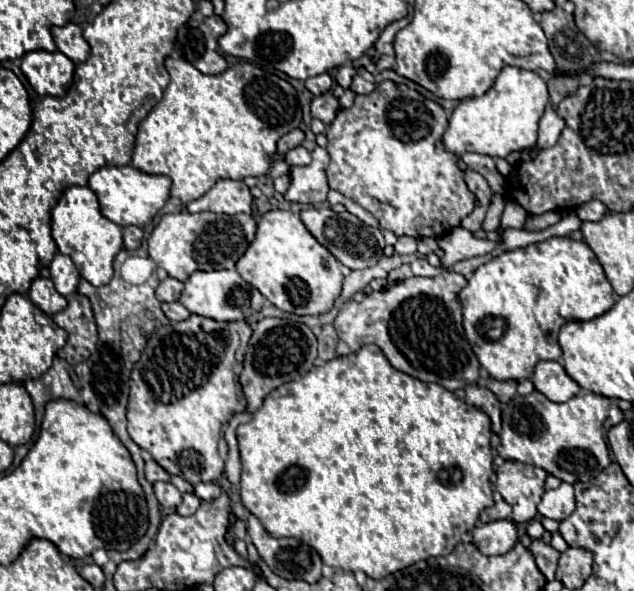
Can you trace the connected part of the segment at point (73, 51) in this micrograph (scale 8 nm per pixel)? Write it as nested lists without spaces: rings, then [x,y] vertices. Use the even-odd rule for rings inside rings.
[[[68,23],[64,27],[52,27],[52,37],[58,47],[58,51],[66,53],[74,63],[86,61],[90,55],[90,45],[82,37],[82,29],[74,23]]]

